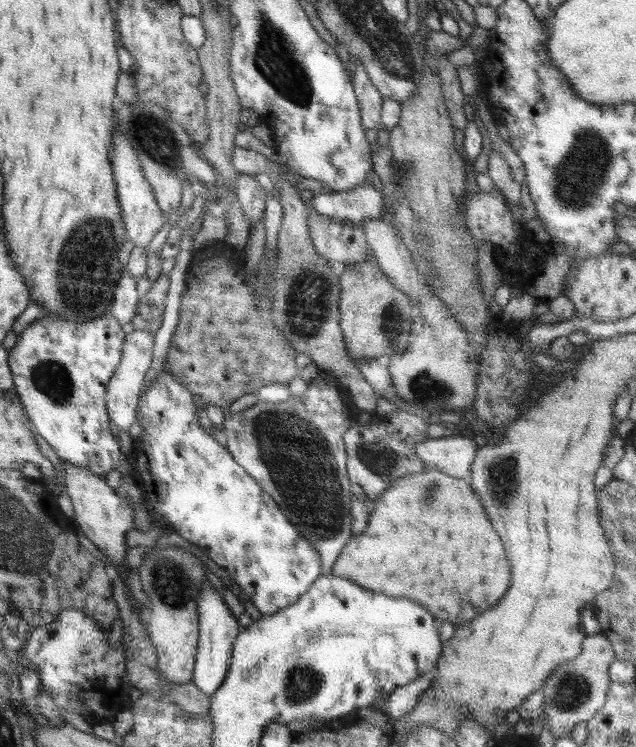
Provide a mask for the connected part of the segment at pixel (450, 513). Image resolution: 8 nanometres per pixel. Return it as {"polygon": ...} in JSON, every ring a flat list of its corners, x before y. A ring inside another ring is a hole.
{"polygon":[[427,468,421,473,410,473,396,479,379,497,377,508,372,510,364,532,353,536,346,543,333,565,331,574,352,579,360,586,382,592,386,596,406,596,418,600,432,612,434,618,452,622,455,628,466,624,466,618,470,622,484,610,494,606,510,586,510,562,506,558,504,544,500,536,494,532,484,512,484,506,480,504,476,492,472,490,470,480,448,476,437,468]]}

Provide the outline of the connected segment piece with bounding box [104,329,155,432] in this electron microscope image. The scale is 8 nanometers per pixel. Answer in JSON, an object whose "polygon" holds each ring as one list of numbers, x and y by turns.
{"polygon":[[135,329,132,334,126,335,126,340,121,346,122,360,120,360,114,376,106,386,106,394,104,394,106,411,108,411,112,422,116,424,119,430,124,430,124,432,128,432,130,426,135,423,137,404,141,395,140,387,142,387,142,381,144,381,148,367,152,364,154,345,154,334,147,334]]}

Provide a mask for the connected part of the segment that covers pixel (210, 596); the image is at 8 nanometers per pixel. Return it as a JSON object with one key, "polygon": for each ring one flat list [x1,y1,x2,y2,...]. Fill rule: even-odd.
{"polygon":[[212,585,204,586,198,592,196,603,198,603,199,639,195,650,195,665,191,681,206,696,211,697,224,682,224,677,228,672,232,658,234,639,238,637,242,628,237,623,237,619,228,608,226,602,220,598,220,594]]}

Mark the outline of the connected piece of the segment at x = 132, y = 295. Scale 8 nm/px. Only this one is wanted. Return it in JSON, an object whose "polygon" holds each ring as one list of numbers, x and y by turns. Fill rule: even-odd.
{"polygon":[[122,270,120,280,116,282,117,288,110,304,110,312,122,326,132,322,132,318,136,316,136,304,140,298,136,283,136,279,127,270]]}

